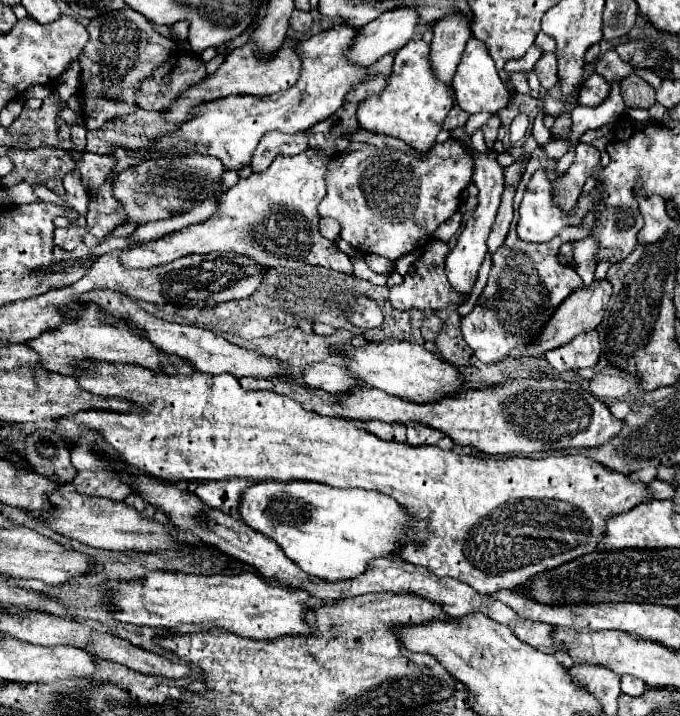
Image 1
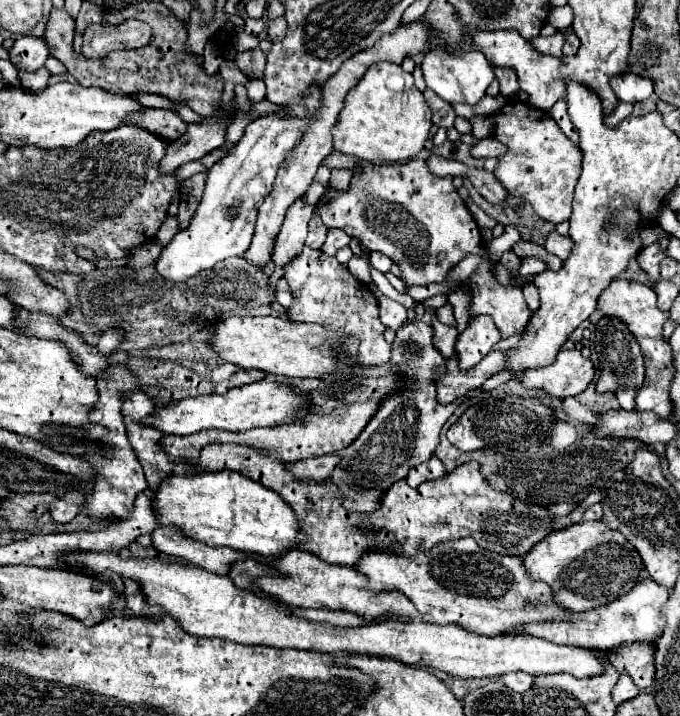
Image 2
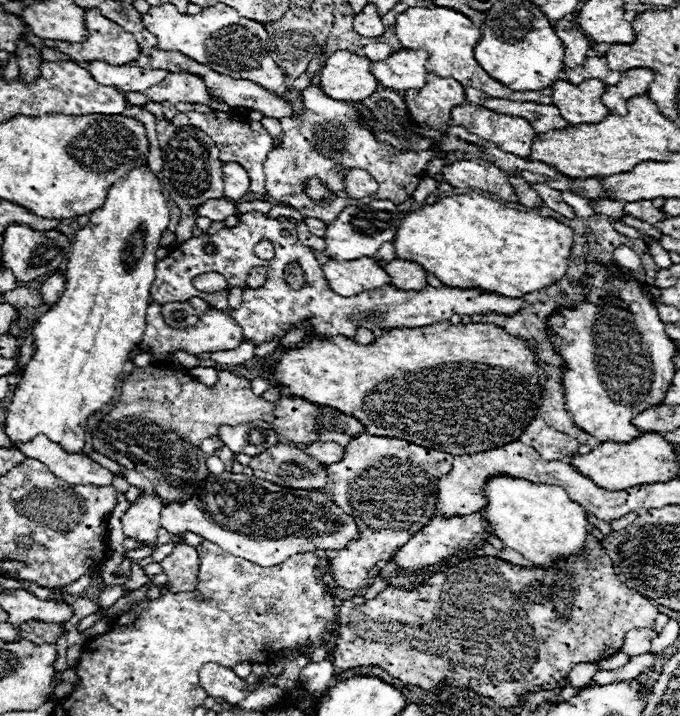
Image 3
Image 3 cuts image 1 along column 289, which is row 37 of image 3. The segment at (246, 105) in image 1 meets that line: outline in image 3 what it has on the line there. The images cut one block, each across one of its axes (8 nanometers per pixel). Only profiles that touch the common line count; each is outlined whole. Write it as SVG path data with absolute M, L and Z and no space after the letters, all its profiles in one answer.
M86 10L86 30L88 30L88 40L82 42L82 44L62 44L58 40L44 40L44 46L46 48L54 48L66 56L70 56L74 62L84 62L84 60L102 60L102 62L110 62L114 66L120 66L120 64L128 64L128 62L136 62L138 56L140 56L140 46L136 44L134 36L130 32L126 32L124 28L120 28L116 22L104 18L100 14L100 10Z

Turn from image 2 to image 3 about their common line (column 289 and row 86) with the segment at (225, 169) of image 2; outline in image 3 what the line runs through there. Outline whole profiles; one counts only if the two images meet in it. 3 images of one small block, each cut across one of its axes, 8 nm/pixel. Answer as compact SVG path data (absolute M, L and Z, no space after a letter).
M92 62L88 72L106 86L116 86L122 92L144 92L146 88L152 88L154 84L160 84L170 72L158 72L158 70L146 70L138 68L134 62L124 66L112 66L106 62Z

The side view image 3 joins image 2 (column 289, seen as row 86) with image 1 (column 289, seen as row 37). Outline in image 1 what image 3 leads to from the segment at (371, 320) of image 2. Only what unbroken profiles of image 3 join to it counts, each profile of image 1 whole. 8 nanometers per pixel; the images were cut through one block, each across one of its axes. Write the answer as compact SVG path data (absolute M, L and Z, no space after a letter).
M314 148L294 156L276 156L264 172L242 178L220 198L220 216L150 240L148 244L136 244L126 238L106 238L100 246L92 248L92 258L120 249L123 250L120 262L126 268L152 268L188 254L236 252L252 256L264 268L300 268L300 262L306 262L350 274L350 258L318 232L320 214L316 212L316 206L328 188L326 170L330 162L332 156Z

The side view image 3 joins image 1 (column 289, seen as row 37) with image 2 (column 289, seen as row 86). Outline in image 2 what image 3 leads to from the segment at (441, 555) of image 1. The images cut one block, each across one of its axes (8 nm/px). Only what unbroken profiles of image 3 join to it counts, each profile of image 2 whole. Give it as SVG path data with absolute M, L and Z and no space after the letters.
M210 444L200 452L198 464L188 466L188 472L216 472L232 470L244 474L276 494L284 496L284 502L296 510L300 518L300 530L304 530L304 542L296 546L298 550L312 550L320 554L326 562L340 566L354 566L358 558L368 548L392 548L402 546L406 556L414 556L418 550L430 550L438 542L456 540L470 536L480 548L490 552L524 556L530 548L550 534L552 516L546 508L536 504L526 504L508 492L496 492L488 486L480 474L478 462L468 462L458 466L448 476L436 482L424 482L416 490L398 480L382 498L382 508L372 514L354 514L342 506L342 494L332 482L298 482L288 472L288 464L280 462L274 454L264 454L256 448L236 446L236 444Z

